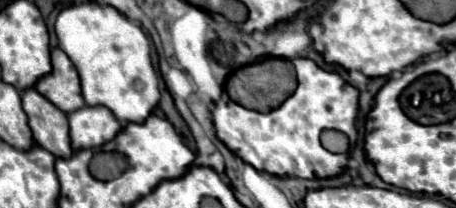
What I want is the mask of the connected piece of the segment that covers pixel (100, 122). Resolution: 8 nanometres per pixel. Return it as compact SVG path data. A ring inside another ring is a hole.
M81 107L69 117L69 137L73 151L79 149L97 149L111 141L121 125L113 117L113 113L107 107Z

